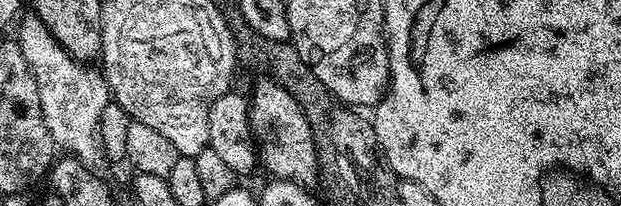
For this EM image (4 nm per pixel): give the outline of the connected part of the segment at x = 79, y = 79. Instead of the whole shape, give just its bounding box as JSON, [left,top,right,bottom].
[17,16,113,168]

